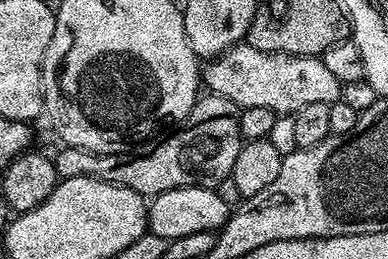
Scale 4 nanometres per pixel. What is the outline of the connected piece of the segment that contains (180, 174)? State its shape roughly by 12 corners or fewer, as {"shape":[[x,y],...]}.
{"shape":[[201,95],[133,160],[61,147],[57,177],[89,176],[145,198],[229,179],[236,104]]}

